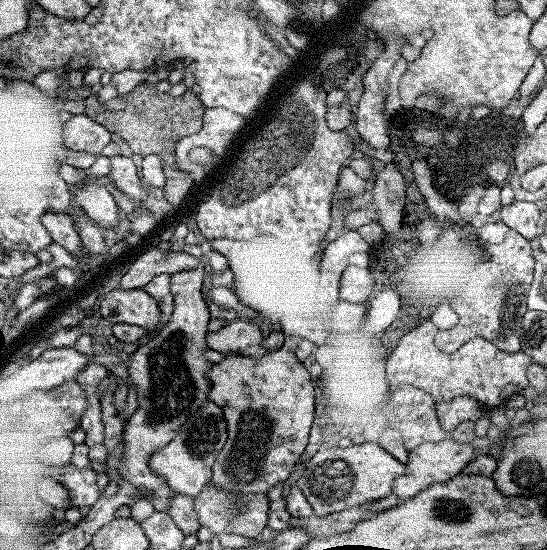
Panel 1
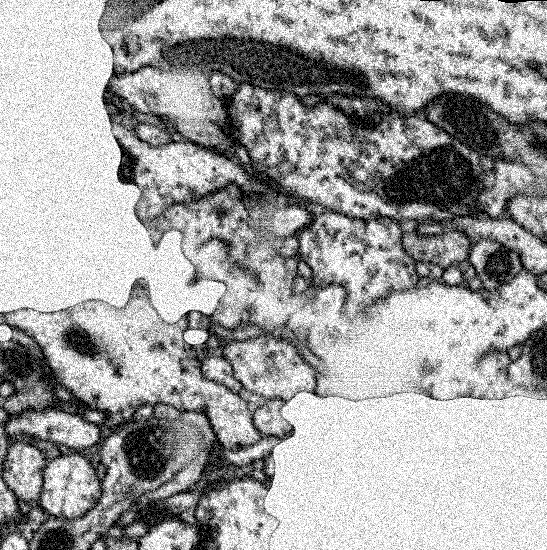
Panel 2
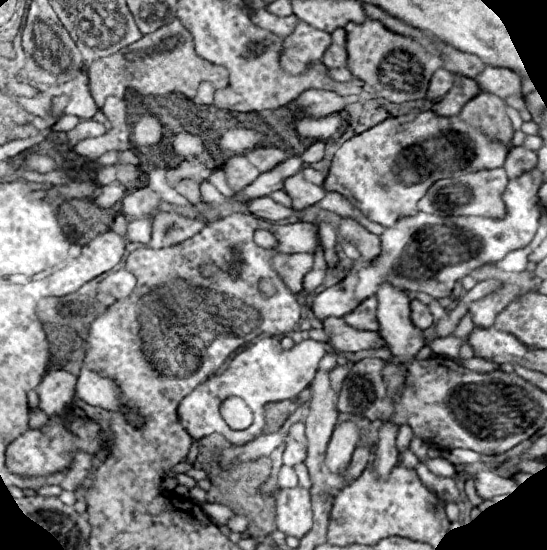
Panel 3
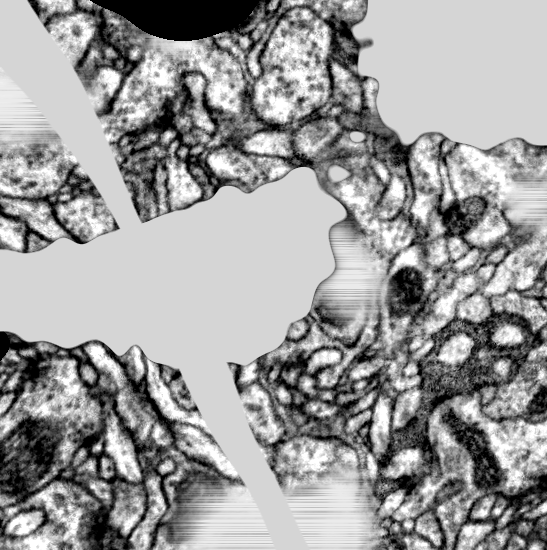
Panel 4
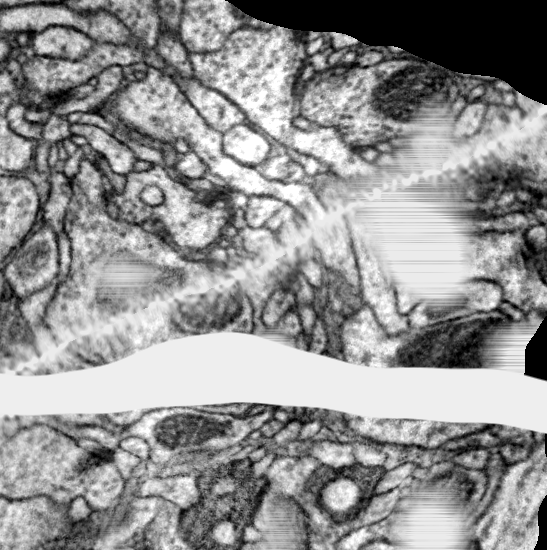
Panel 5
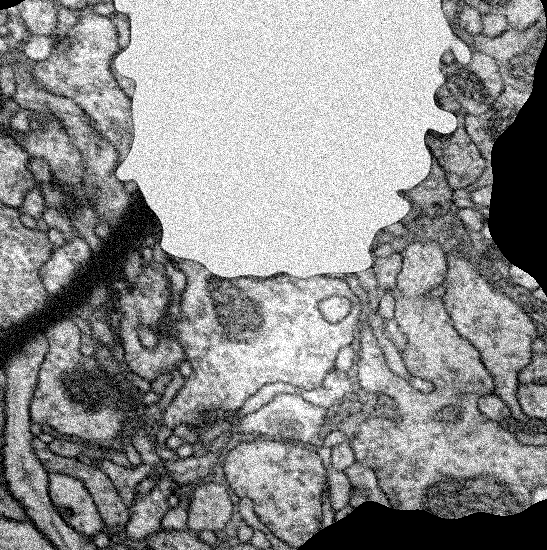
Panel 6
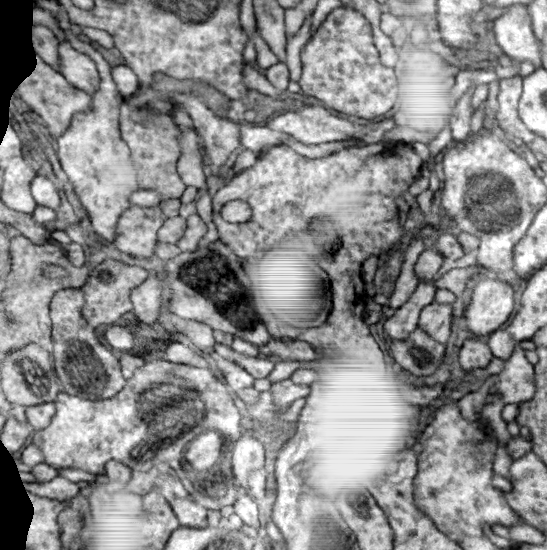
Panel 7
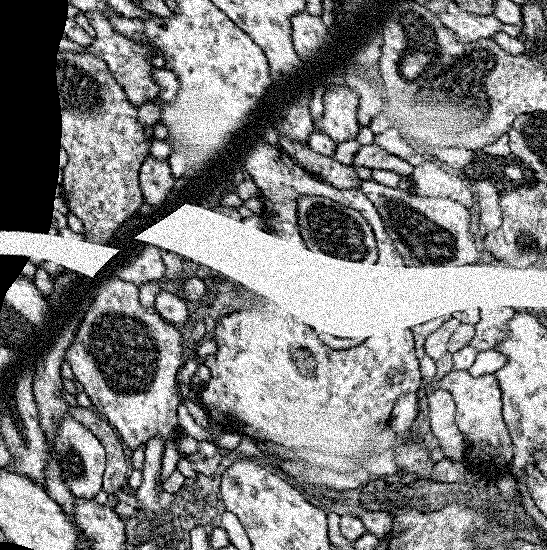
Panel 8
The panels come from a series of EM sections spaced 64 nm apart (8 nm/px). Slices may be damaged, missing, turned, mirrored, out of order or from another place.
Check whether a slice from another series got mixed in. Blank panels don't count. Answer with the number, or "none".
2

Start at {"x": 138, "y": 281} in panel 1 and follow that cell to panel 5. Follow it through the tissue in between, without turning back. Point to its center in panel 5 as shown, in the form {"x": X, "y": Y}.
{"x": 259, "y": 209}

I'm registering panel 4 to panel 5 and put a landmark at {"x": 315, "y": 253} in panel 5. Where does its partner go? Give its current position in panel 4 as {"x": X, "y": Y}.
{"x": 262, "y": 386}

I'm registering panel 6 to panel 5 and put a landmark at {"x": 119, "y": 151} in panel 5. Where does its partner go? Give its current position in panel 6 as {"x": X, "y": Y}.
{"x": 134, "y": 403}

